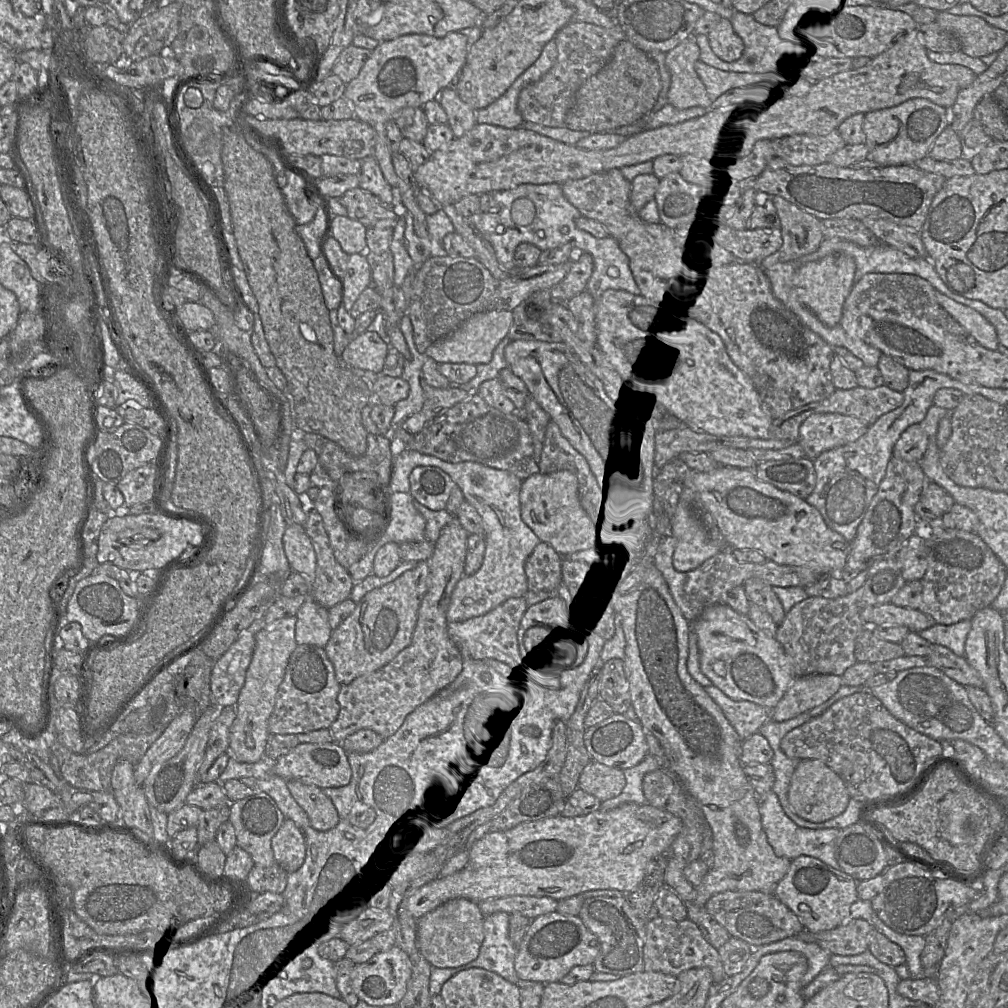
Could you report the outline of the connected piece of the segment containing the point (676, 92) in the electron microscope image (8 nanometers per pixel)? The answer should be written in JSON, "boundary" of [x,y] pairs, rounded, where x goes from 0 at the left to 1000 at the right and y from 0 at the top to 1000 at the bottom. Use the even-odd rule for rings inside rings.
{"boundary":[[[688,38],[676,42],[661,53],[660,64],[666,75],[663,102],[673,108],[694,105],[705,107],[705,98],[689,69],[694,48]]]}

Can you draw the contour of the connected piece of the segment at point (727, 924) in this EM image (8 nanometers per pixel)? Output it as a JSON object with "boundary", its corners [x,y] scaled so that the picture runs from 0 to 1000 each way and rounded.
{"boundary":[[[719,884],[706,889],[699,901],[725,930],[733,931],[744,938],[755,938],[789,930],[798,919],[793,910],[777,897],[768,886],[756,884]]]}

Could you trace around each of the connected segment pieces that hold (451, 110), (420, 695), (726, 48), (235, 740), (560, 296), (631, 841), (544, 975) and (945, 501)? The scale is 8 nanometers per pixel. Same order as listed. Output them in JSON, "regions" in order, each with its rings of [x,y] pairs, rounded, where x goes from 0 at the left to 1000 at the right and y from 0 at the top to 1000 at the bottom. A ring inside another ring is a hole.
{"regions":[[[[450,85],[439,88],[434,99],[443,113],[443,123],[451,137],[458,136],[473,123],[472,110],[456,98]]],[[[450,516],[438,526],[436,534],[431,540],[431,548],[425,555],[427,563],[425,583],[417,598],[408,638],[377,664],[338,680],[334,691],[337,700],[336,708],[326,722],[333,737],[339,739],[346,729],[358,723],[368,723],[384,733],[396,724],[403,712],[415,700],[443,682],[458,667],[460,653],[444,629],[443,605],[452,579],[461,570],[464,532],[464,527],[454,516]]],[[[715,18],[701,36],[706,51],[715,60],[727,62],[736,56],[738,52],[737,40],[728,31],[723,19]]],[[[287,611],[254,628],[250,655],[234,698],[234,711],[228,721],[227,742],[224,746],[236,756],[253,757],[262,752],[263,739],[268,729],[266,716],[273,700],[275,686],[282,674],[287,653],[296,640],[293,621],[294,611]]],[[[572,251],[568,262],[560,277],[546,286],[550,298],[562,302],[572,292],[582,287],[589,267],[589,258],[584,251]]],[[[622,797],[614,800],[610,806],[592,804],[573,811],[553,809],[519,815],[501,824],[485,824],[466,840],[464,855],[460,861],[441,870],[435,869],[414,881],[405,891],[404,902],[415,912],[451,891],[476,895],[516,888],[543,889],[556,894],[586,883],[610,882],[625,886],[638,873],[647,852],[661,847],[676,822],[677,814],[665,806],[643,797]]],[[[550,904],[527,913],[513,941],[510,960],[518,972],[539,976],[556,974],[568,959],[588,957],[594,943],[593,931],[582,922],[573,908],[559,908]]],[[[921,477],[908,501],[908,508],[913,517],[923,517],[940,508],[946,499],[944,492],[936,483]]]]}

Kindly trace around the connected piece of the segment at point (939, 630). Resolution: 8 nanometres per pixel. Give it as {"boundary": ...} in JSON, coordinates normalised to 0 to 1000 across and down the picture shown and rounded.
{"boundary":[[[955,615],[943,620],[929,618],[925,622],[911,627],[911,629],[922,636],[942,644],[950,651],[957,650],[957,637],[963,625],[963,616]]]}

